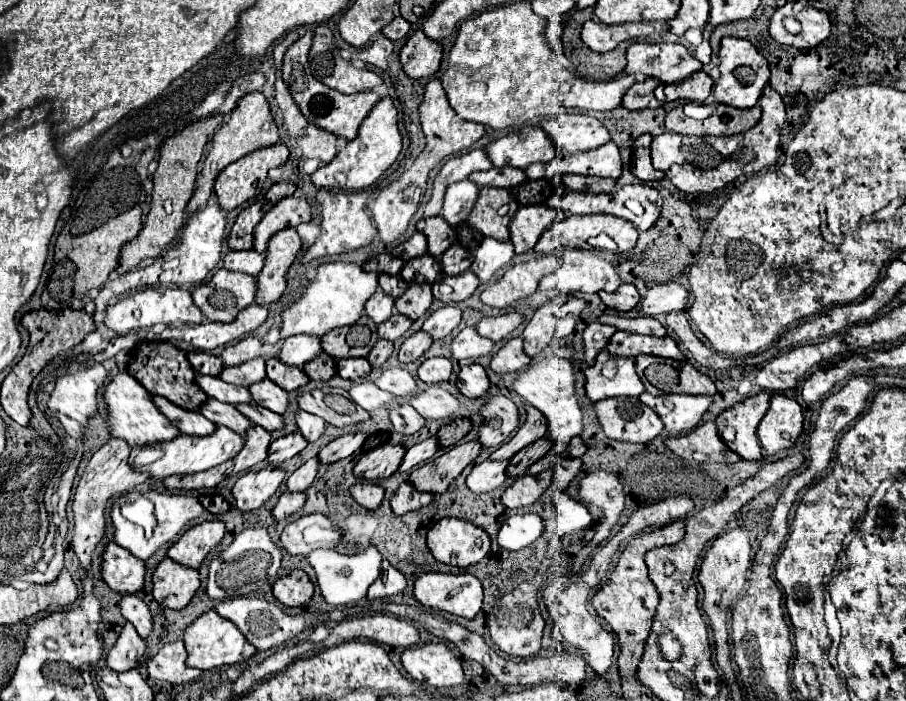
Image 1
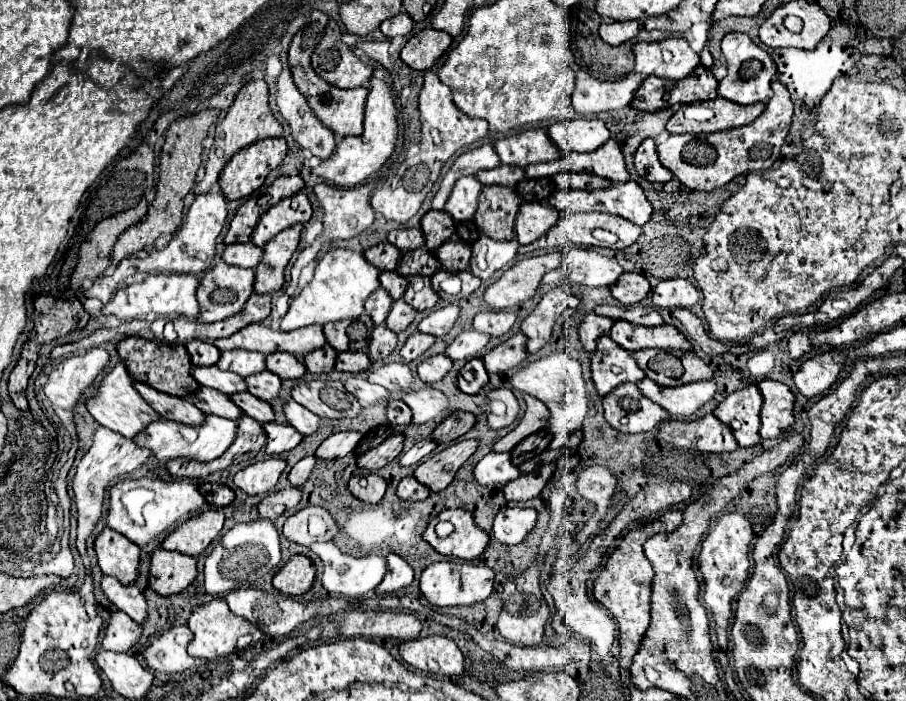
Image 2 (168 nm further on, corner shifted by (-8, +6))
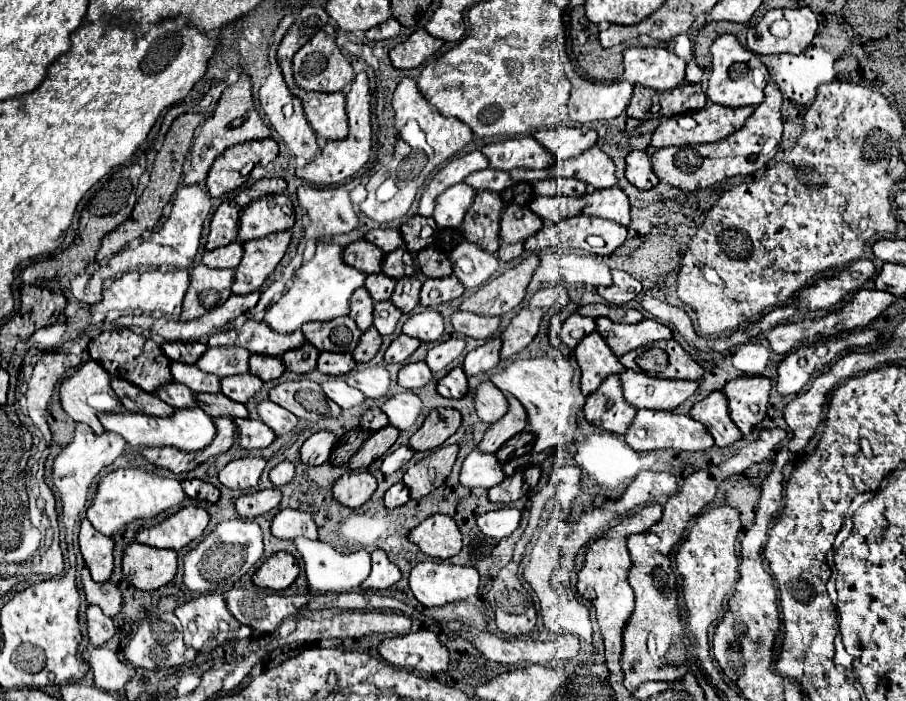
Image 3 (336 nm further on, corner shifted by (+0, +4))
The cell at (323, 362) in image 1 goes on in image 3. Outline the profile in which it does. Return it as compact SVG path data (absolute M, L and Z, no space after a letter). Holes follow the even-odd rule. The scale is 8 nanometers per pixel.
M307 342L303 346L295 348L295 350L285 352L281 356L285 368L289 372L297 372L297 374L305 374L305 372L315 370L317 358L319 358L319 350L315 346L311 346L311 344L307 344Z

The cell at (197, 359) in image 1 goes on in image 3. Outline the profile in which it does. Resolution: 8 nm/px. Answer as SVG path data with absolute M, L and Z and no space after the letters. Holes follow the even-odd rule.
M179 340L179 342L161 344L161 350L165 354L169 354L169 360L195 364L197 358L201 358L201 354L205 352L205 344L203 342L181 342Z

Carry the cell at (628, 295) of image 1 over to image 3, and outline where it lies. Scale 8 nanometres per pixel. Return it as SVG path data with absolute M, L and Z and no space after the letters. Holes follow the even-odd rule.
M611 270L611 276L613 276L613 284L609 288L597 288L597 292L609 302L609 304L625 304L625 302L631 302L635 300L643 286L639 280L635 280L631 274L623 272L623 270Z

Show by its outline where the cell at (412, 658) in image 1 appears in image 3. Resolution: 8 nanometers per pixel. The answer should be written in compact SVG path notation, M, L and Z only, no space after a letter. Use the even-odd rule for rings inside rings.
M429 630L387 638L377 646L377 652L397 668L438 673L447 670L449 664L447 648Z

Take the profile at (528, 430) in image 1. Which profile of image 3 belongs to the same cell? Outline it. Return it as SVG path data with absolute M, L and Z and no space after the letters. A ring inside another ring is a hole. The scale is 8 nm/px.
M507 396L507 402L507 414L487 428L483 440L477 444L479 452L495 454L503 442L507 442L513 434L519 434L525 428L525 410L521 410L521 404L513 396Z

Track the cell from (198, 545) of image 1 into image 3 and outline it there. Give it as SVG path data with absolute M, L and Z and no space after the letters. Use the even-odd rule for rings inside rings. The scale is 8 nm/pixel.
M185 506L165 518L161 524L143 528L135 534L135 540L153 548L171 548L181 550L191 540L199 538L209 524L209 514L205 508Z

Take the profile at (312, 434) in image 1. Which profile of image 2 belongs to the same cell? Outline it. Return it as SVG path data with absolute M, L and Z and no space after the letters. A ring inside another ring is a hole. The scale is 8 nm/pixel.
M289 400L289 402L285 404L283 412L285 412L289 424L291 424L293 428L297 428L303 436L309 436L309 434L317 432L321 418L319 418L317 414L313 414L311 410L307 410L305 406L297 404L295 400Z

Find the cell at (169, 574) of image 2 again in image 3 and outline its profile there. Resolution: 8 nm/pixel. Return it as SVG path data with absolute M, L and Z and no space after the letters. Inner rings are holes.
M131 542L123 552L123 574L139 590L157 590L177 574L177 554Z

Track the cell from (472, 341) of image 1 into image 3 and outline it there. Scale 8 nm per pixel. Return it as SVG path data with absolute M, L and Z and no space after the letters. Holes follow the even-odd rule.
M449 338L447 342L441 342L441 344L435 344L427 356L425 356L425 364L437 372L437 370L443 370L447 364L451 364L465 348L465 340L463 338Z

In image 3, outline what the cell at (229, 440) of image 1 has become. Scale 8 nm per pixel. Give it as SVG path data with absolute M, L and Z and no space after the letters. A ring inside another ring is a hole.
M177 408L173 410L171 416L165 418L157 418L157 416L147 416L147 414L131 414L131 412L109 412L109 414L99 414L99 422L103 424L105 430L119 434L121 438L125 438L125 442L133 448L141 448L141 446L173 446L185 452L193 452L193 450L201 450L205 448L213 434L215 434L215 426L213 426L213 418L209 418L205 412L197 410L197 408Z

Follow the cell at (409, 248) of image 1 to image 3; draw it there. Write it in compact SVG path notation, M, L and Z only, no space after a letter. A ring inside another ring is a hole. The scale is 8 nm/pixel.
M377 228L377 230L369 230L365 234L365 240L375 244L377 248L381 248L385 254L387 252L393 252L397 248L403 246L403 238L399 234L399 230L393 230L393 228Z

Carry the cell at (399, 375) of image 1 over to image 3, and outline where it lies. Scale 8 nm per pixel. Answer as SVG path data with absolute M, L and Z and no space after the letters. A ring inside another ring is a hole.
M369 366L365 370L351 370L345 376L345 382L365 394L365 398L383 398L389 388L389 372L383 366Z

